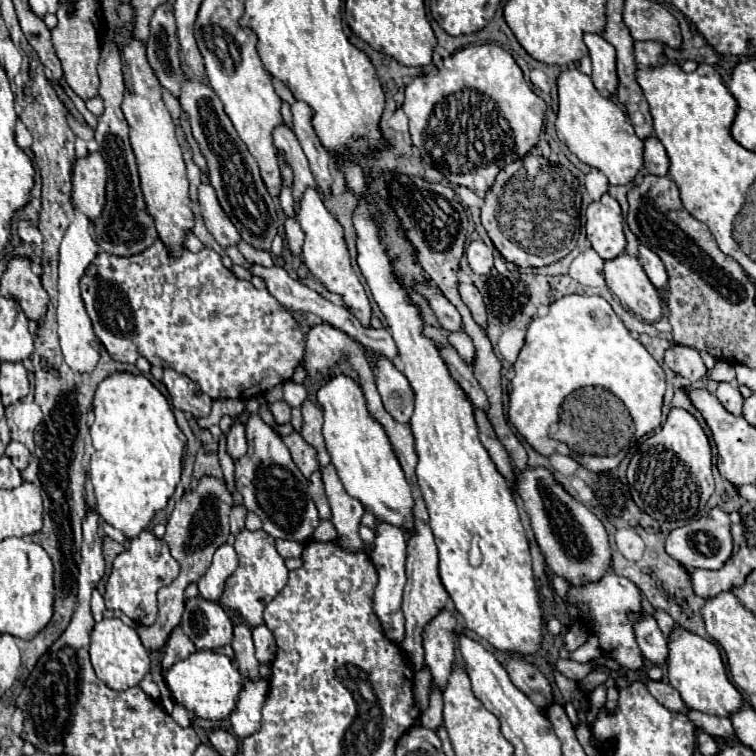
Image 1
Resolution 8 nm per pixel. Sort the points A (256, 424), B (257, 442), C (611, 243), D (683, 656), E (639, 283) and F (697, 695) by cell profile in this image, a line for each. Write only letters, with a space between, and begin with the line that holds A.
A B
C
D F
E

